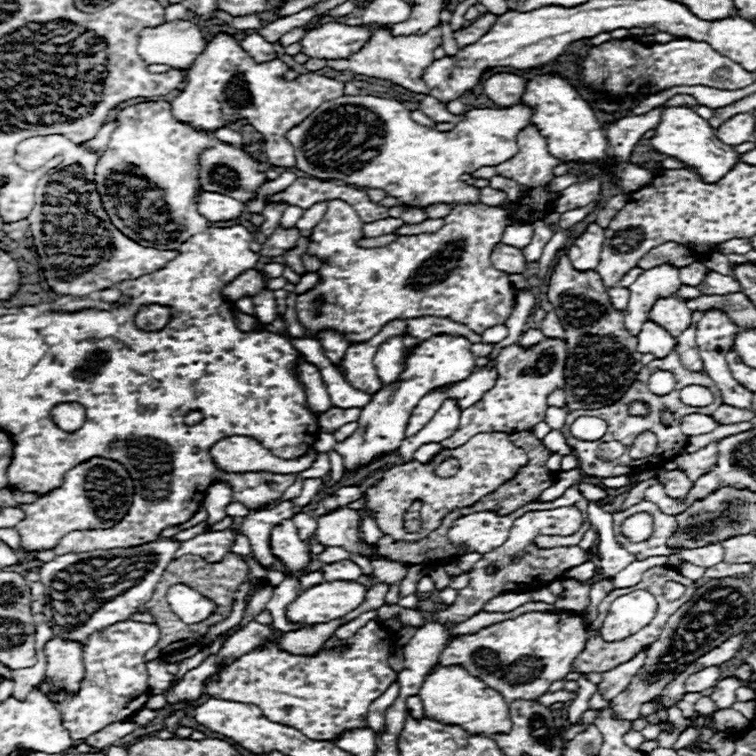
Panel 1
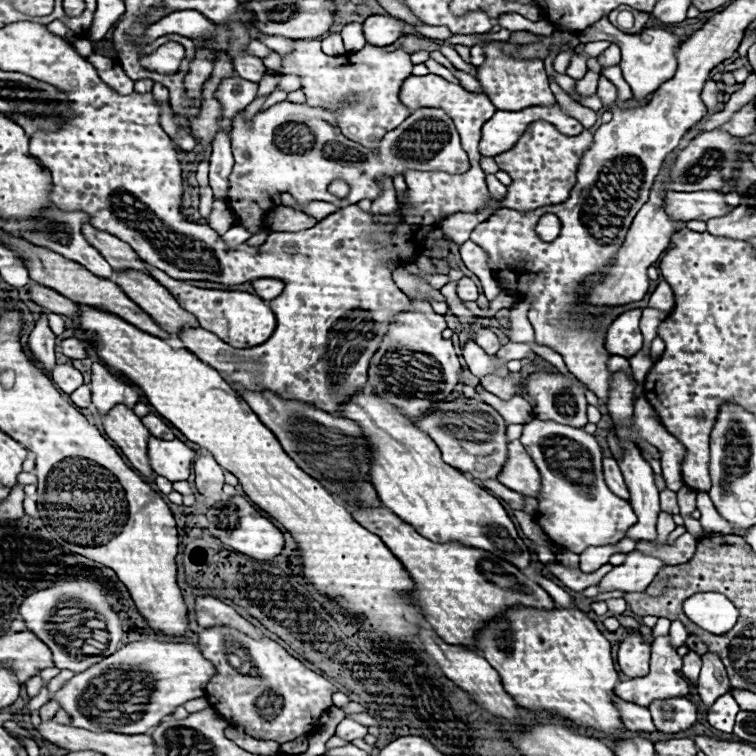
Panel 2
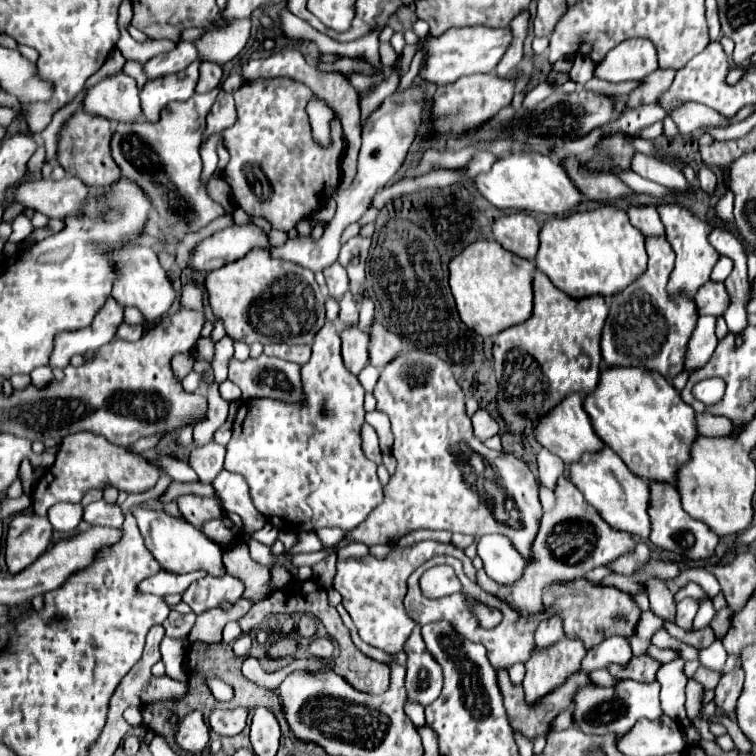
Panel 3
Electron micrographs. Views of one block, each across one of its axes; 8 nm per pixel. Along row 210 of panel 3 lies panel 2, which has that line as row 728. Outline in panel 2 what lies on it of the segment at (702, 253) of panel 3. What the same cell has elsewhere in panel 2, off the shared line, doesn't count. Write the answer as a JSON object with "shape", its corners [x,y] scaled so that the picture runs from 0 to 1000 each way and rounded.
{"shape":[[[907,923],[868,926],[860,931],[860,944],[865,958],[878,971],[894,971],[910,966],[921,958],[921,934]]]}

